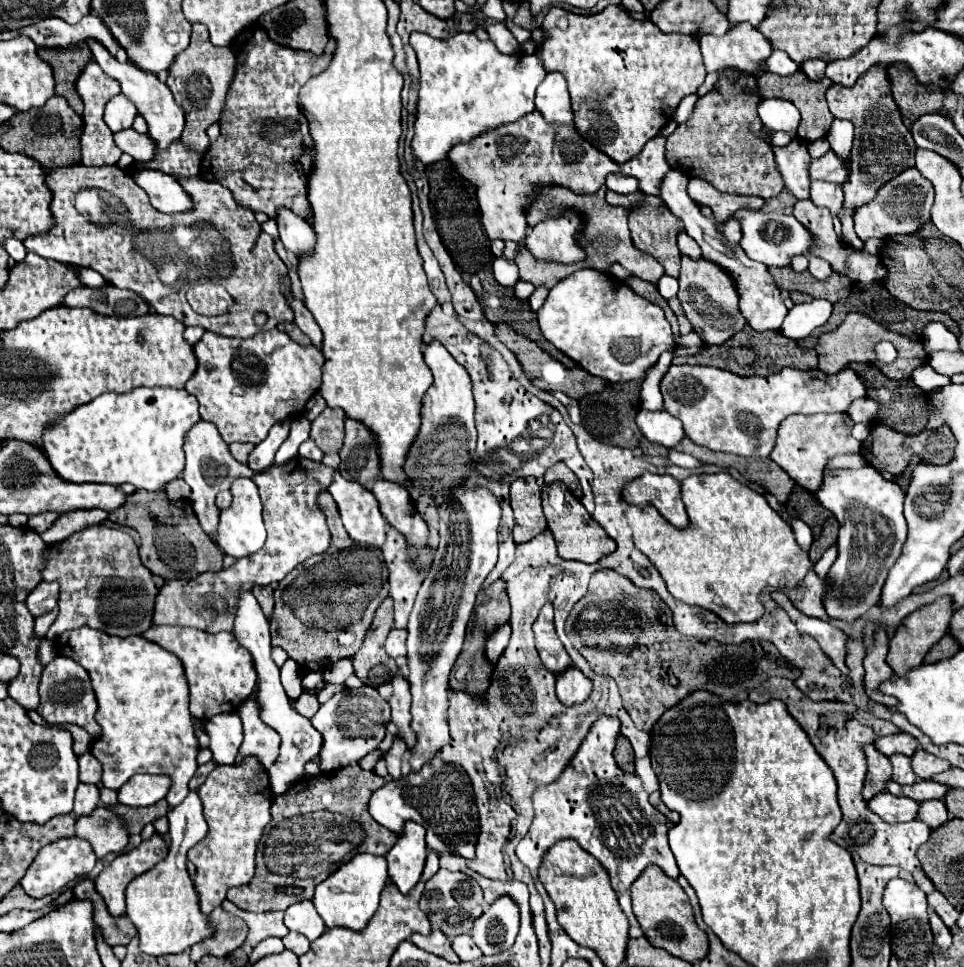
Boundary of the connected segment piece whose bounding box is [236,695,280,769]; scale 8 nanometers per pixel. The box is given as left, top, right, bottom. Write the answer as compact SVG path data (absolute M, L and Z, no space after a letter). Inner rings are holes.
M250 695L240 705L238 713L244 723L244 743L240 747L236 763L240 763L248 755L254 755L260 759L260 763L266 769L270 769L270 765L276 761L276 755L278 755L278 745L280 745L278 733L260 721L258 703L256 703L254 695Z

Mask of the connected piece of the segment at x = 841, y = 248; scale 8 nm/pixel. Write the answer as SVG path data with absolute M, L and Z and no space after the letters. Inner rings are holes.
M806 199L796 201L794 217L812 233L812 253L826 259L836 273L846 273L846 259L848 253L852 253L852 247L840 241L840 237L836 235L830 211L820 209L810 199Z

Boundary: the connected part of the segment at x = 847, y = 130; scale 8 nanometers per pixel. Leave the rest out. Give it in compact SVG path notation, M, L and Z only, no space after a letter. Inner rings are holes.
M834 119L826 139L834 151L848 151L852 147L852 123Z

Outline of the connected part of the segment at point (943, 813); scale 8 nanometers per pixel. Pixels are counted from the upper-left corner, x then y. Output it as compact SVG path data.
M924 801L920 803L920 813L918 819L924 821L932 831L938 829L940 825L944 825L948 821L948 809L942 801Z

